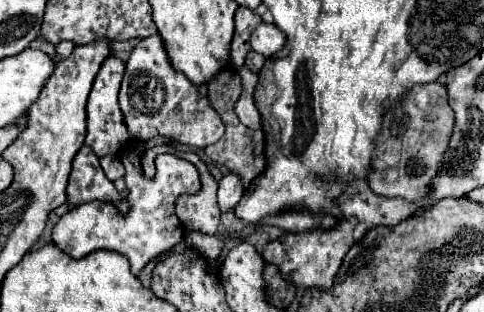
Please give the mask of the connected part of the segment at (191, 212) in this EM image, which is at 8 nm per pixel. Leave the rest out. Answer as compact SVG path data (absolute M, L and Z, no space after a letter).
M183 153L183 159L191 161L201 179L201 189L195 195L181 195L175 199L175 215L189 231L215 233L219 225L219 205L217 205L217 181L209 173L207 165L195 153Z

